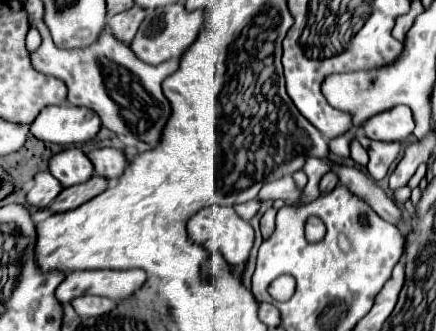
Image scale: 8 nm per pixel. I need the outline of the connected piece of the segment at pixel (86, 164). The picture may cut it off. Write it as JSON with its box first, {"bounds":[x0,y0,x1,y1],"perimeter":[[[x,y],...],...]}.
{"bounds":[49,147,95,187],"perimeter":[[[71,147],[51,157],[49,171],[63,187],[71,187],[85,183],[89,177],[93,177],[95,167],[79,147]]]}

